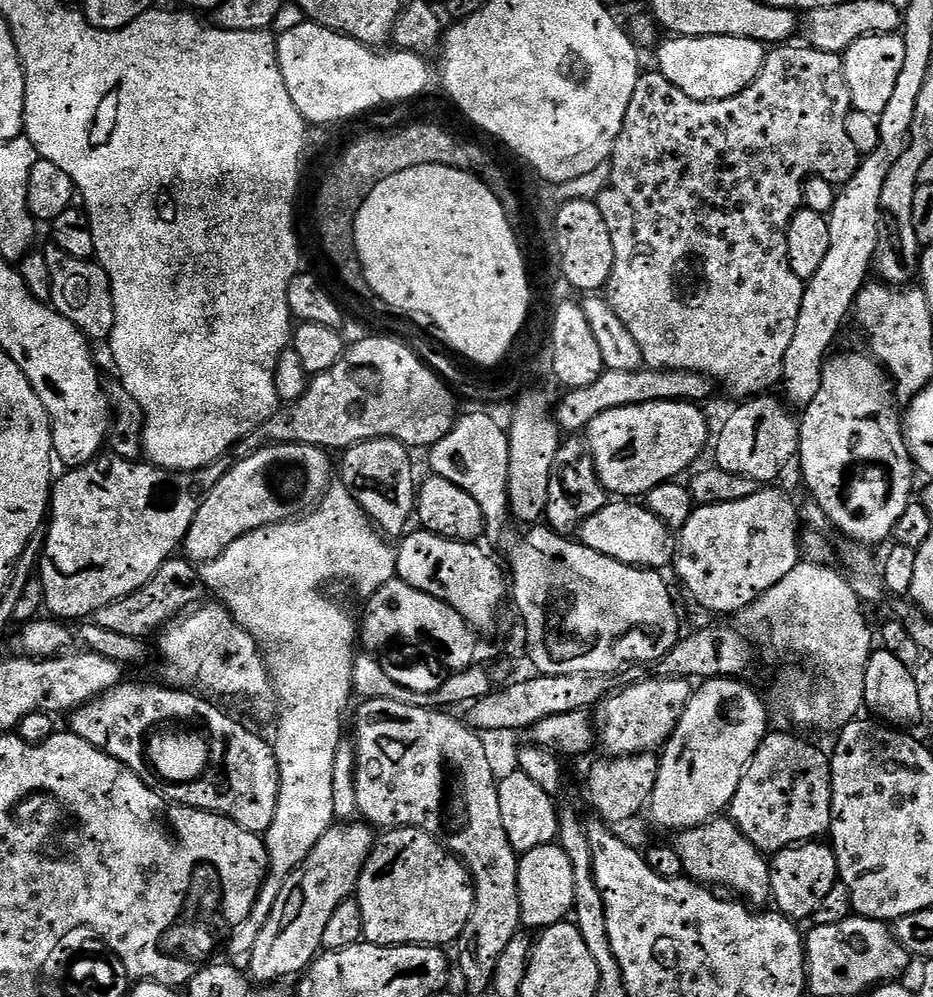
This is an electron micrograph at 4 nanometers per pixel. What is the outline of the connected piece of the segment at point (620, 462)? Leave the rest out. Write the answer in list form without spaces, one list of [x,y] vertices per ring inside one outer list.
[[[663,400],[662,402],[646,402],[642,406],[634,406],[627,404],[625,408],[611,408],[602,414],[598,414],[598,418],[594,418],[586,429],[586,443],[592,453],[592,461],[598,470],[598,478],[602,482],[602,486],[613,497],[616,498],[644,498],[647,497],[650,490],[654,490],[654,486],[659,484],[667,484],[673,478],[680,478],[684,471],[687,473],[693,467],[692,463],[699,458],[704,452],[704,447],[709,447],[710,436],[708,440],[708,420],[700,413],[701,409],[695,404],[690,404],[682,400]]]

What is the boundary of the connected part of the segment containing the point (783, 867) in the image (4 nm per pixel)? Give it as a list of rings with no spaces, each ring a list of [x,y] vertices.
[[[824,842],[795,844],[792,848],[775,853],[771,857],[770,867],[771,899],[774,904],[776,900],[775,907],[781,914],[797,922],[811,921],[822,898],[826,898],[826,894],[830,894],[832,887],[838,883],[836,854]]]

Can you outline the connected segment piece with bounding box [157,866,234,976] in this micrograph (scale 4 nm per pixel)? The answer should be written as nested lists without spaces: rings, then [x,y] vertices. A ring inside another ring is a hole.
[[[214,866],[200,868],[196,872],[196,880],[192,888],[186,888],[186,894],[182,896],[182,908],[172,921],[162,929],[162,938],[158,938],[158,954],[165,955],[171,961],[185,964],[189,967],[190,974],[198,974],[213,959],[216,947],[223,942],[227,936],[232,936],[234,929],[228,925],[228,916],[224,914],[224,904],[218,904],[214,900],[214,888],[220,884],[216,878]]]

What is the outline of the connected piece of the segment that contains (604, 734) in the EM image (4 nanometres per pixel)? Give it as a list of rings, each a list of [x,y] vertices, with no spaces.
[[[645,678],[629,684],[605,696],[604,703],[594,712],[594,724],[598,729],[598,740],[609,757],[639,756],[663,749],[686,710],[688,699],[694,691],[693,685],[684,678]]]

